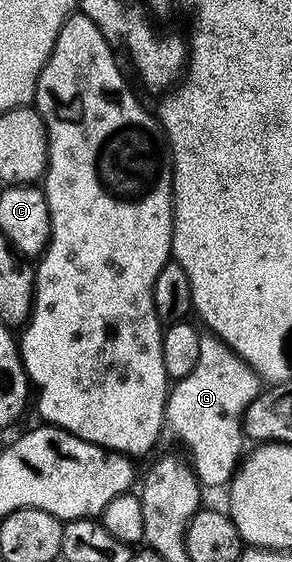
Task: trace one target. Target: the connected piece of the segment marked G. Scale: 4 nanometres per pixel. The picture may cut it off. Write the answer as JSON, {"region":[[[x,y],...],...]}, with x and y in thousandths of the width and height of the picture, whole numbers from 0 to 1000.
{"region":[[[723,593],[685,598],[682,614],[688,626],[678,632],[664,658],[637,671],[613,674],[586,687],[575,698],[572,724],[562,744],[572,758],[596,763],[599,770],[644,792],[658,810],[651,817],[661,838],[688,865],[747,867],[791,858],[795,847],[818,829],[829,813],[842,776],[832,763],[836,731],[856,714],[897,694],[897,676],[836,639],[818,637],[774,612]]]}

